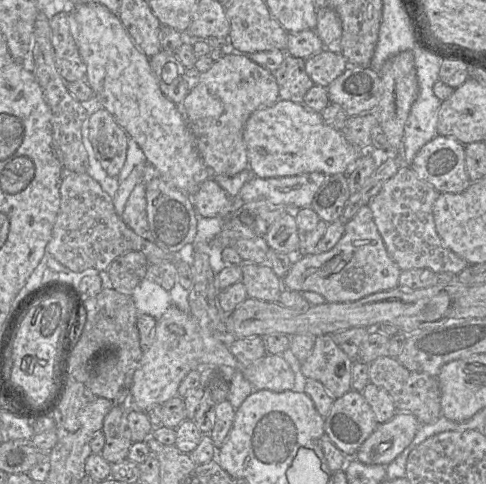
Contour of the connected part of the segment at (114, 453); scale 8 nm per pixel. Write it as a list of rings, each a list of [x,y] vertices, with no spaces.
[[[122,405],[112,408],[105,416],[102,431],[105,435],[102,457],[110,464],[127,459],[133,442],[128,425],[128,411]]]

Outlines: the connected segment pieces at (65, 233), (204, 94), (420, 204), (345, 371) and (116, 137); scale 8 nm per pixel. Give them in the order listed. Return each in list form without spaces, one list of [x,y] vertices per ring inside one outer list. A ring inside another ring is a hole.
[[[66,173],[60,187],[60,208],[47,244],[48,254],[72,272],[81,273],[87,269],[95,269],[98,272],[107,270],[115,258],[128,251],[141,252],[147,258],[148,265],[180,262],[169,251],[161,249],[155,242],[148,241],[131,230],[116,213],[113,198],[91,176],[87,173]]]
[[[246,54],[225,55],[214,61],[209,70],[200,73],[198,84],[181,104],[203,164],[212,174],[231,177],[249,168],[245,124],[254,111],[278,100],[279,87],[273,73],[250,60]]]
[[[403,165],[369,202],[374,221],[389,256],[403,270],[429,268],[435,273],[458,275],[469,264],[445,247],[439,237],[433,216],[433,206],[439,192],[420,179],[411,166]]]
[[[331,334],[316,337],[311,354],[301,363],[307,379],[321,382],[329,394],[340,398],[352,389],[352,366],[355,361],[335,343]]]
[[[104,108],[90,117],[89,139],[102,168],[109,176],[117,177],[126,161],[128,135]]]

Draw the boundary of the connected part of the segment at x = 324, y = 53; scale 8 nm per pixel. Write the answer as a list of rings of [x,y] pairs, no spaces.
[[[323,49],[306,59],[306,72],[315,85],[327,88],[341,76],[349,64],[342,53]]]

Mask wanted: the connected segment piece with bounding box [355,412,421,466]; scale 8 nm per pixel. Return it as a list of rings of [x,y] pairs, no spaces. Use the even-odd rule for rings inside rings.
[[[397,412],[391,420],[377,425],[355,458],[365,465],[387,466],[409,446],[420,426],[412,413]]]

